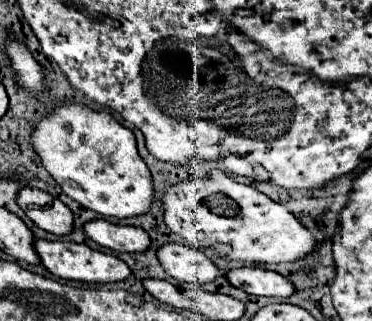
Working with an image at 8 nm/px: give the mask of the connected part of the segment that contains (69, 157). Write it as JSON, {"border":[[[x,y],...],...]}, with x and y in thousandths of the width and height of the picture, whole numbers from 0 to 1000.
{"border":[[[169,312],[159,330],[137,343],[137,355],[121,355],[94,405],[83,411],[78,449],[99,474],[110,511],[121,530],[148,555],[148,567],[169,586],[169,598],[212,629],[223,648],[255,654],[261,667],[282,679],[341,679],[390,667],[411,636],[411,567],[395,511],[379,498],[363,424],[347,399],[325,393],[293,349],[255,349],[212,318],[180,318]]]}

